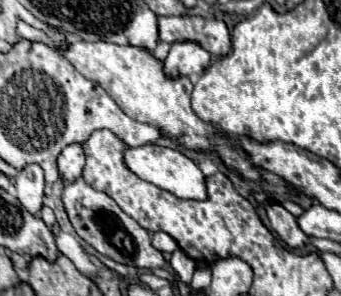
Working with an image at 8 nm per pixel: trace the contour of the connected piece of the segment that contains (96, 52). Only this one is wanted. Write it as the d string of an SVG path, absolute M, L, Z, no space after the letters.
M17 20L17 36L29 42L43 42L49 48L57 50L63 58L67 58L73 68L83 74L85 78L97 82L99 86L103 86L109 96L125 110L127 116L139 120L139 122L147 122L157 126L165 136L179 136L179 142L183 142L187 148L191 150L207 150L213 148L227 166L233 166L235 170L241 172L243 178L249 180L259 180L259 172L257 168L253 168L245 156L241 156L233 146L229 148L229 140L219 136L219 128L215 128L213 124L207 124L203 120L199 120L195 116L195 112L191 110L191 90L193 84L189 78L169 78L165 74L165 64L155 58L155 54L151 50L141 50L139 46L117 46L111 42L85 42L81 38L75 40L67 40L67 46L53 46L53 42L49 42L49 34L45 34L43 30L37 30L29 24L25 24L23 20Z

